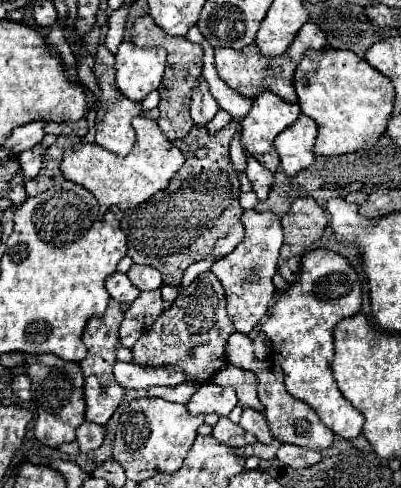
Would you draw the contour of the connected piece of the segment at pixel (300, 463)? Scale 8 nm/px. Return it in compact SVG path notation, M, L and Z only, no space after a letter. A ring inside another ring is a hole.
M281 445L277 451L277 459L289 465L291 469L307 469L321 461L321 453L311 449L299 449L295 445Z

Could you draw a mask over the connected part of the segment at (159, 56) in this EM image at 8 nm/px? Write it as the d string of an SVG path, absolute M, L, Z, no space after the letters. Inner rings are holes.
M131 41L119 45L115 57L117 89L131 101L143 101L153 89L159 87L165 69L165 49L141 49Z

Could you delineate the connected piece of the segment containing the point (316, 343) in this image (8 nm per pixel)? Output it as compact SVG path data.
M313 249L301 259L301 277L289 289L277 289L277 301L271 309L271 317L263 323L263 333L271 339L273 361L285 371L287 391L311 405L319 419L339 437L355 439L363 429L363 415L341 395L333 373L333 329L335 325L355 315L361 307L363 283L351 263L331 251Z

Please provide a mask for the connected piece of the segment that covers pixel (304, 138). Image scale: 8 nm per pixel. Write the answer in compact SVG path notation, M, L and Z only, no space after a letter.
M299 115L297 121L275 137L275 149L281 157L281 167L287 175L295 175L307 169L315 161L313 145L317 137L317 125L311 117Z

